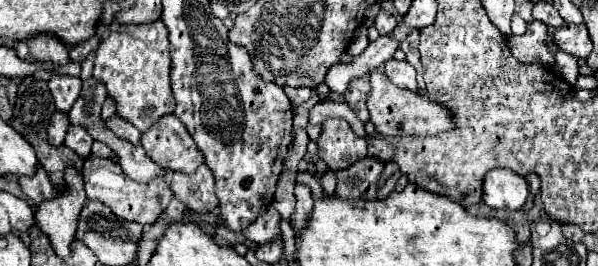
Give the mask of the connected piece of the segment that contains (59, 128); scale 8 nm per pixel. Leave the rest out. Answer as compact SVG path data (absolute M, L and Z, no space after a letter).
M56 111L52 117L50 117L50 123L48 123L48 141L54 145L54 147L60 147L64 143L64 135L68 131L68 115L66 113L60 113Z

